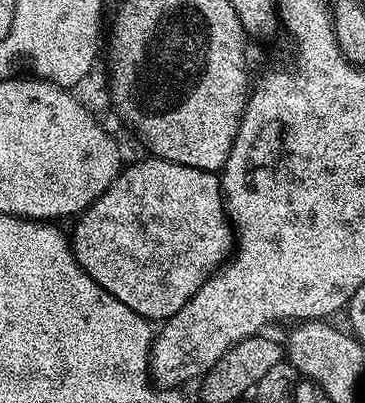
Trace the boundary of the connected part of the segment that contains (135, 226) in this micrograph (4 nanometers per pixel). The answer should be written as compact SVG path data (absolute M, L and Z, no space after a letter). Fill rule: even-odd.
M149 155L147 159L140 160L137 164L130 165L129 168L128 165L121 167L120 173L114 178L114 182L110 182L108 189L87 210L80 213L75 221L76 229L70 232L70 247L78 266L87 276L94 278L94 282L98 282L102 290L114 294L118 302L130 306L130 310L134 310L134 314L138 314L144 320L163 322L174 314L178 314L178 310L186 306L188 299L208 281L209 276L229 259L234 248L234 229L229 221L228 213L224 211L224 197L220 191L220 178L217 173L182 166L178 162L161 160L159 156Z

